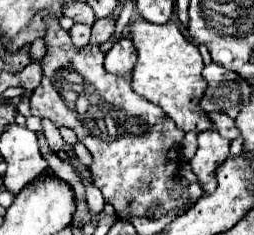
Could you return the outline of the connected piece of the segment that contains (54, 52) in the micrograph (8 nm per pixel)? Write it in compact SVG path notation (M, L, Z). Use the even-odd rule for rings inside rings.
M53 17L45 19L47 23L47 37L45 37L45 57L41 59L43 67L43 79L41 85L33 91L31 97L31 113L41 119L49 119L55 123L55 127L69 127L77 133L79 141L89 149L93 155L93 167L89 169L93 173L95 187L103 193L105 203L111 203L119 215L119 219L125 219L127 215L139 215L145 217L147 209L159 201L159 207L155 211L155 217L161 217L181 205L187 203L187 191L183 197L171 197L169 191L173 189L173 177L177 177L177 149L165 151L159 145L181 145L185 133L175 127L175 123L165 117L163 109L141 95L137 95L131 89L131 73L129 75L111 75L105 71L103 61L105 53L99 45L87 45L87 47L73 47L69 33L65 33L59 27L59 21Z

